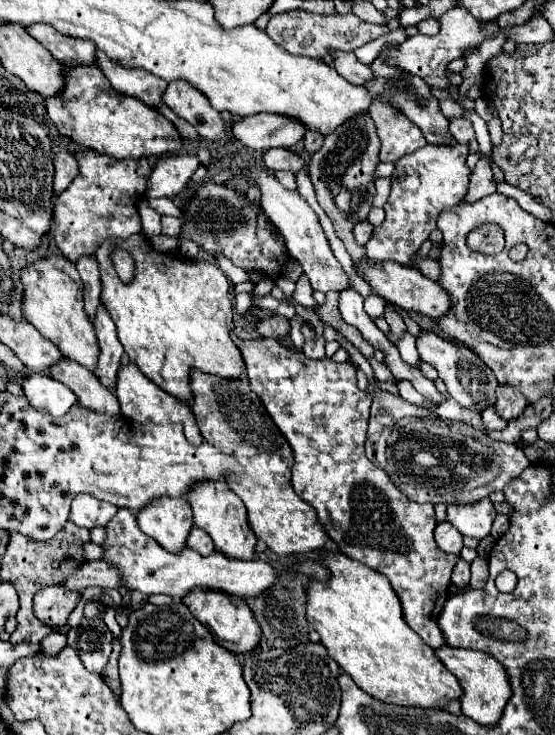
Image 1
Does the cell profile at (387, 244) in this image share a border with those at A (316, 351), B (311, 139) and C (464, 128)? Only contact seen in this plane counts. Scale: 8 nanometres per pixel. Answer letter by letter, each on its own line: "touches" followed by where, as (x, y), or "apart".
A: apart
B: apart
C: touches (460, 142)

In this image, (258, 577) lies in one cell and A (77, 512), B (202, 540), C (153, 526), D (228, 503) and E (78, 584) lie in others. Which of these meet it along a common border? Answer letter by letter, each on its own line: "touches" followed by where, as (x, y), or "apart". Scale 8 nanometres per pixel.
A: touches (111, 517)
B: touches (199, 553)
C: touches (155, 539)
D: touches (232, 556)
E: touches (115, 568)

